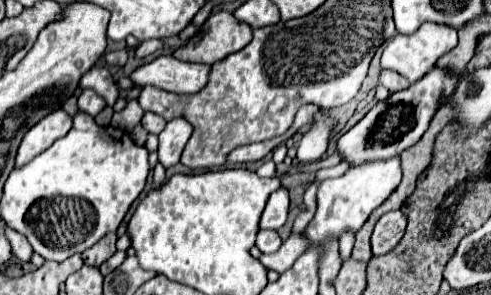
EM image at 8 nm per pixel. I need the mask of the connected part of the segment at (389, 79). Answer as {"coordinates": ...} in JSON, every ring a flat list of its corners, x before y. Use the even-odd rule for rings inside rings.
{"coordinates":[[390,69,380,71,380,83,390,91,400,91,400,89,406,89,410,85,408,79,404,79,402,75,398,75,398,73,390,71]]}

